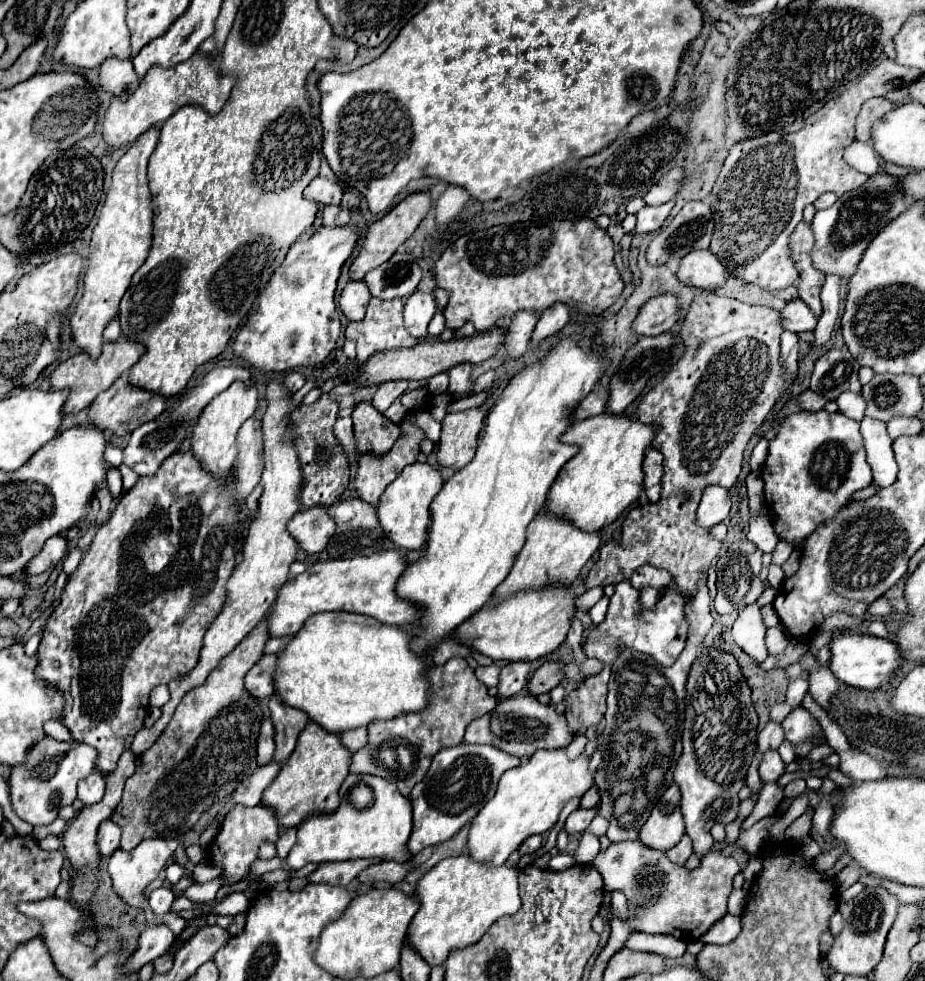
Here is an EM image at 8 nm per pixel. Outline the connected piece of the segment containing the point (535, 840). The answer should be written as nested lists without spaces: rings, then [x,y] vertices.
[[[533,835],[533,837],[529,837],[529,841],[523,841],[523,843],[521,843],[519,853],[521,853],[521,855],[525,855],[525,853],[535,853],[541,845],[543,845],[541,835]]]

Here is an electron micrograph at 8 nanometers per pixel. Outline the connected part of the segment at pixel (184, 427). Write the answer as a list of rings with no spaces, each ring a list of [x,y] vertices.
[[[229,365],[229,367],[215,367],[211,369],[203,381],[199,385],[195,385],[193,389],[187,389],[179,399],[177,403],[173,405],[173,409],[167,409],[163,411],[157,419],[149,421],[149,423],[143,423],[139,425],[131,437],[129,437],[129,443],[127,447],[123,449],[123,463],[133,469],[137,475],[155,475],[155,471],[159,469],[159,465],[169,457],[173,455],[179,445],[183,443],[183,439],[189,435],[189,431],[193,429],[193,425],[197,423],[199,415],[203,413],[203,409],[209,405],[209,401],[213,397],[217,397],[221,391],[225,391],[233,381],[249,381],[251,375],[247,369],[243,367],[235,367],[235,365]]]

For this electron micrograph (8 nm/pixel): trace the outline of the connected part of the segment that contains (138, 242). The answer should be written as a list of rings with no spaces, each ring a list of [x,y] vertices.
[[[149,129],[133,141],[127,153],[119,159],[113,171],[111,189],[105,195],[105,203],[101,209],[101,217],[91,237],[91,253],[89,267],[83,277],[83,297],[71,315],[71,329],[77,347],[81,347],[91,357],[101,353],[103,345],[103,329],[111,321],[111,317],[119,311],[119,301],[129,287],[133,273],[147,259],[153,241],[153,205],[151,191],[147,185],[147,163],[151,153],[159,143],[159,129]]]

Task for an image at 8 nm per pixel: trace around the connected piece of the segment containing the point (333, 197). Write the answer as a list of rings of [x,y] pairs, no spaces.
[[[315,177],[309,187],[305,189],[305,197],[307,199],[313,199],[321,205],[339,205],[341,203],[341,195],[343,195],[343,189],[339,183],[335,181],[329,181],[325,177]]]

